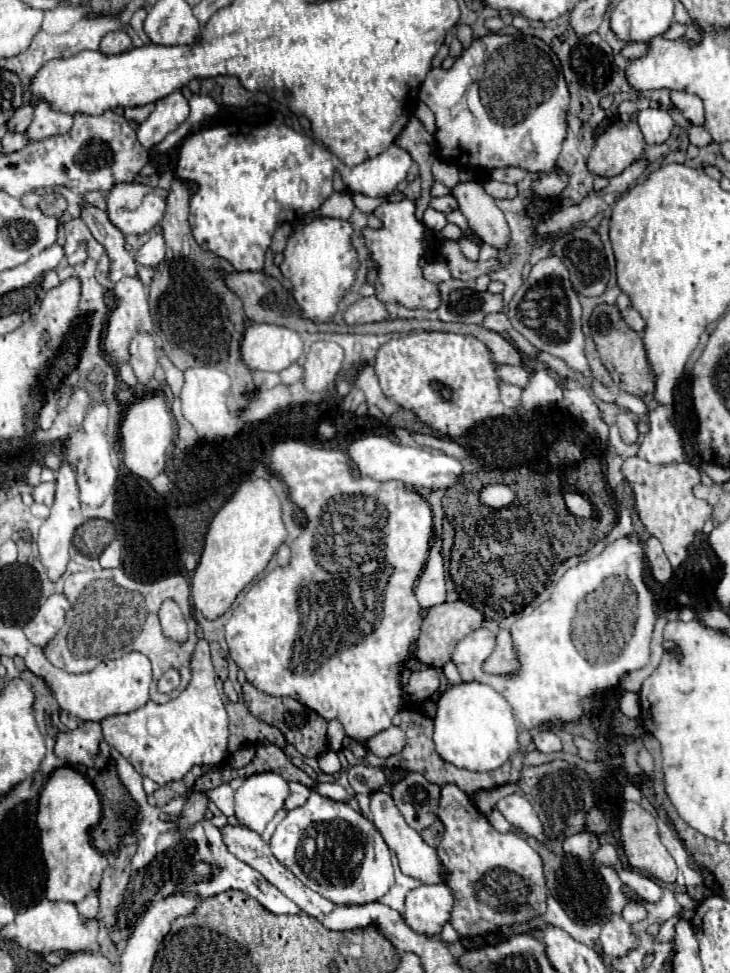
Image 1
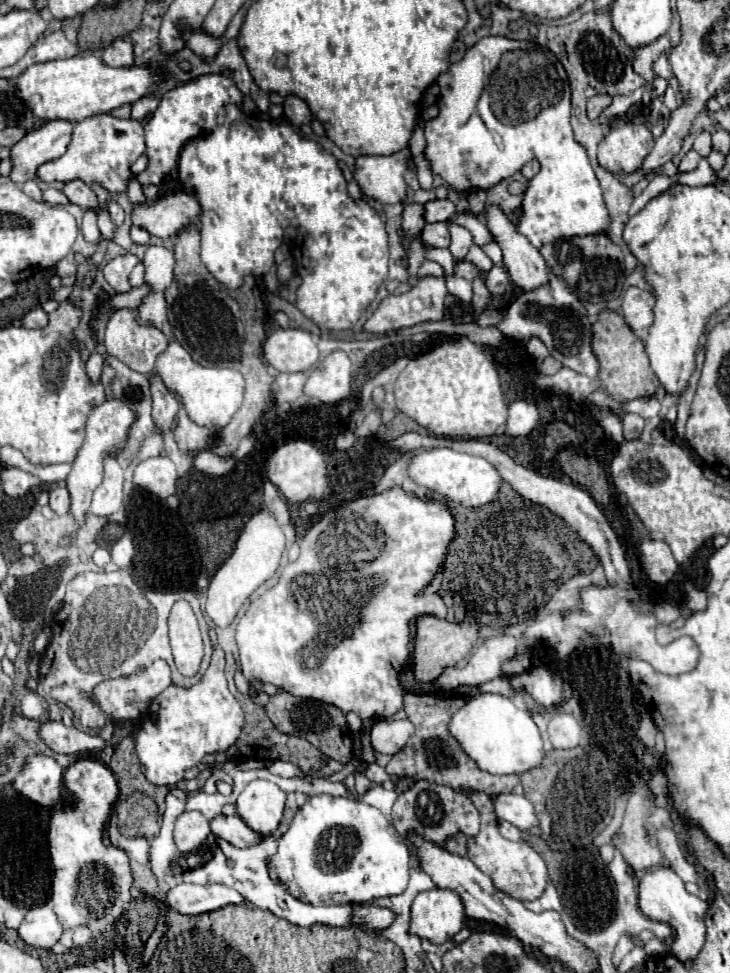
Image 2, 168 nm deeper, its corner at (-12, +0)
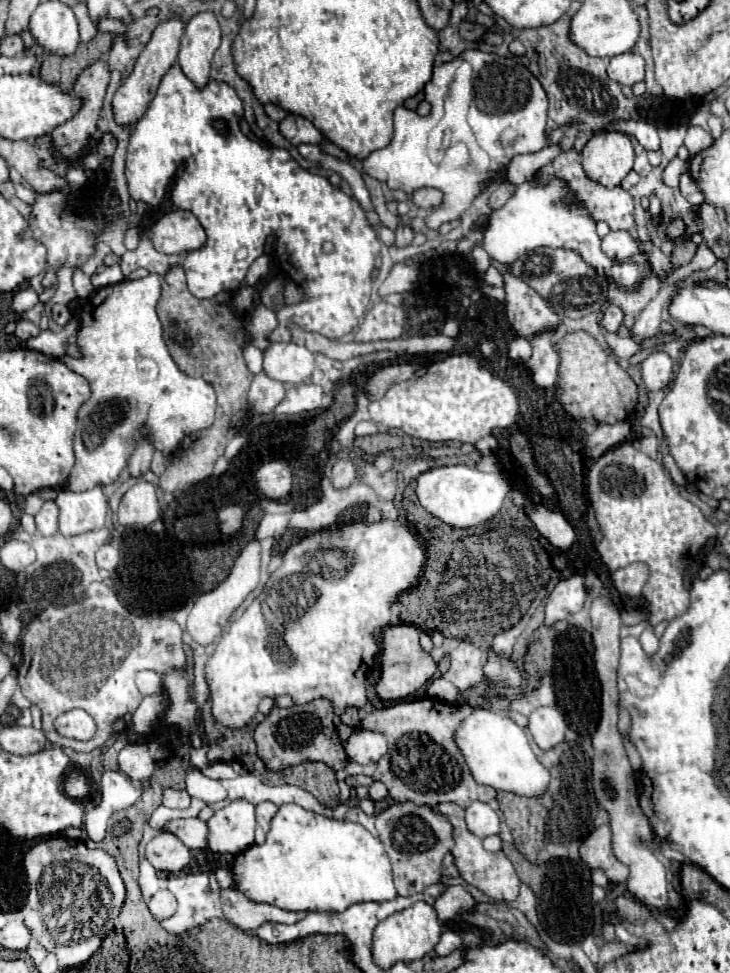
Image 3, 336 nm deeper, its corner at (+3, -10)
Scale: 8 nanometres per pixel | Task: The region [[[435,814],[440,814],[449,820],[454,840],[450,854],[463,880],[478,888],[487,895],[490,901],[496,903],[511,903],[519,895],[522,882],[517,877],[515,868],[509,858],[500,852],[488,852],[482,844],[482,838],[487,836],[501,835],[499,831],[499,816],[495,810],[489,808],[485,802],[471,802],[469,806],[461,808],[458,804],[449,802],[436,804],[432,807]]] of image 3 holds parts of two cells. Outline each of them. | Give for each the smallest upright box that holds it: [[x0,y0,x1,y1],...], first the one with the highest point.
[[432,802,522,904],[464,802,501,838]]

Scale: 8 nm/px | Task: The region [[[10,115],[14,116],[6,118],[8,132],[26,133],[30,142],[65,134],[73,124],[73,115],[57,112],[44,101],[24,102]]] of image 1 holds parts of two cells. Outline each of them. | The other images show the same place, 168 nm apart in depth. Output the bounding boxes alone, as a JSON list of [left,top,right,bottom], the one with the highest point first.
[[25,101,73,142],[6,102,36,133]]

